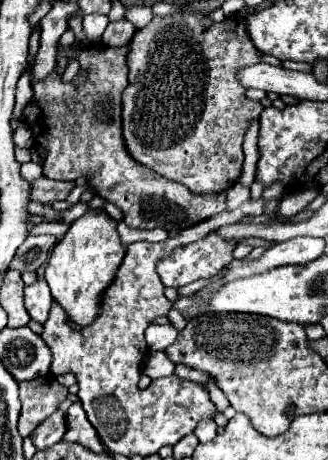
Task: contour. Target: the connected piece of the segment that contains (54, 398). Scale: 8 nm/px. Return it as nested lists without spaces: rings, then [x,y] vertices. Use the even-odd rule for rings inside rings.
[[[53,374],[45,376],[45,380],[37,378],[29,382],[21,382],[19,390],[21,390],[21,404],[23,404],[19,430],[23,430],[23,438],[31,436],[33,430],[45,418],[49,418],[69,394],[65,386],[59,386]]]

